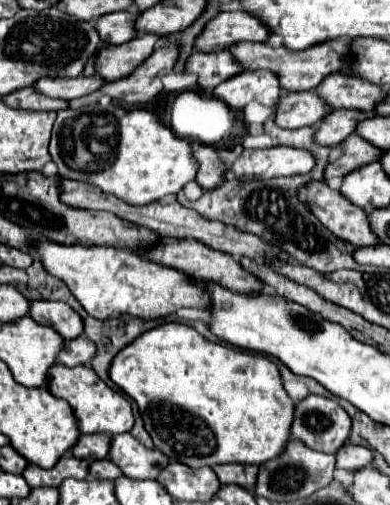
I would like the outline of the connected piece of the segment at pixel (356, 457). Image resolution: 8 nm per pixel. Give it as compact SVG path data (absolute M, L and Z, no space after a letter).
M346 443L338 453L336 453L336 467L346 469L346 471L360 471L364 467L372 465L372 451L366 447L358 447L352 443Z

